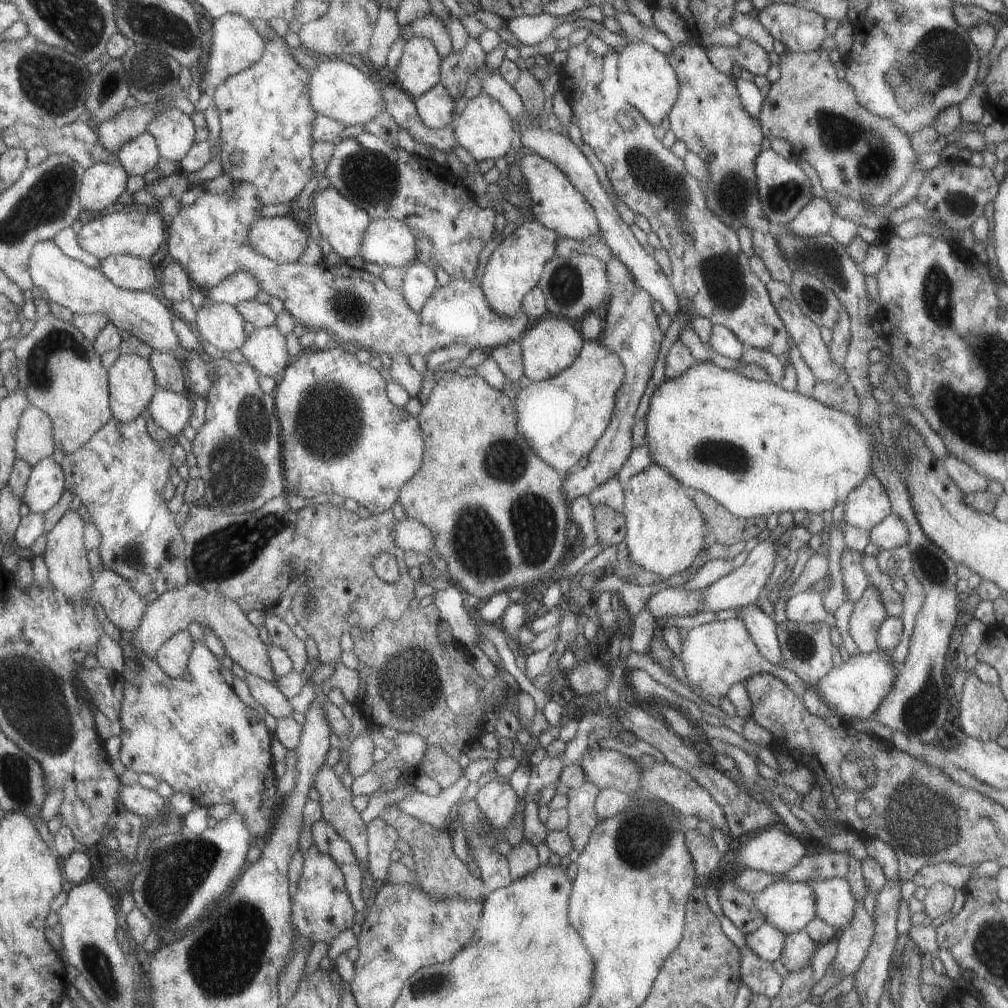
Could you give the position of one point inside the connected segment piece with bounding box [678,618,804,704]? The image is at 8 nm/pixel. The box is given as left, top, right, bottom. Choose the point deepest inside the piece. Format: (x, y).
(714, 655)

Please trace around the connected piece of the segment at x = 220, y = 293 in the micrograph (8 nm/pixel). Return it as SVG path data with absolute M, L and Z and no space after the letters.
M251 272L233 273L219 286L204 290L205 299L208 302L229 303L235 306L241 302L253 300L261 290L261 282L253 278Z

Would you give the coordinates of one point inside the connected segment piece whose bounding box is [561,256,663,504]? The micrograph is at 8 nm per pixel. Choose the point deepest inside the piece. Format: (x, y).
(630, 330)

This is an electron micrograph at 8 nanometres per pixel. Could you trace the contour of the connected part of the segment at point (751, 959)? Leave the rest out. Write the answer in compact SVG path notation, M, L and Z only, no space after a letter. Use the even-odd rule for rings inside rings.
M749 948L738 950L740 956L739 978L752 994L761 994L769 999L779 992L782 978L777 975L770 962L757 958Z

